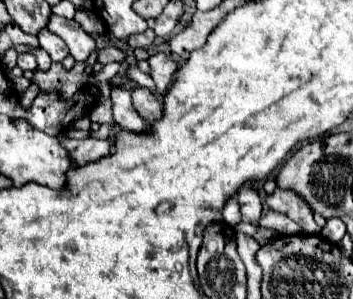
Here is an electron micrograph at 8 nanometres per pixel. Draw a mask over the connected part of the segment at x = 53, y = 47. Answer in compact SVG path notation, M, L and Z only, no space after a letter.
M46 28L40 30L38 40L40 40L40 46L50 54L50 58L52 58L54 62L62 62L62 60L68 56L68 48L66 48L66 44L64 44L58 36L50 34Z

